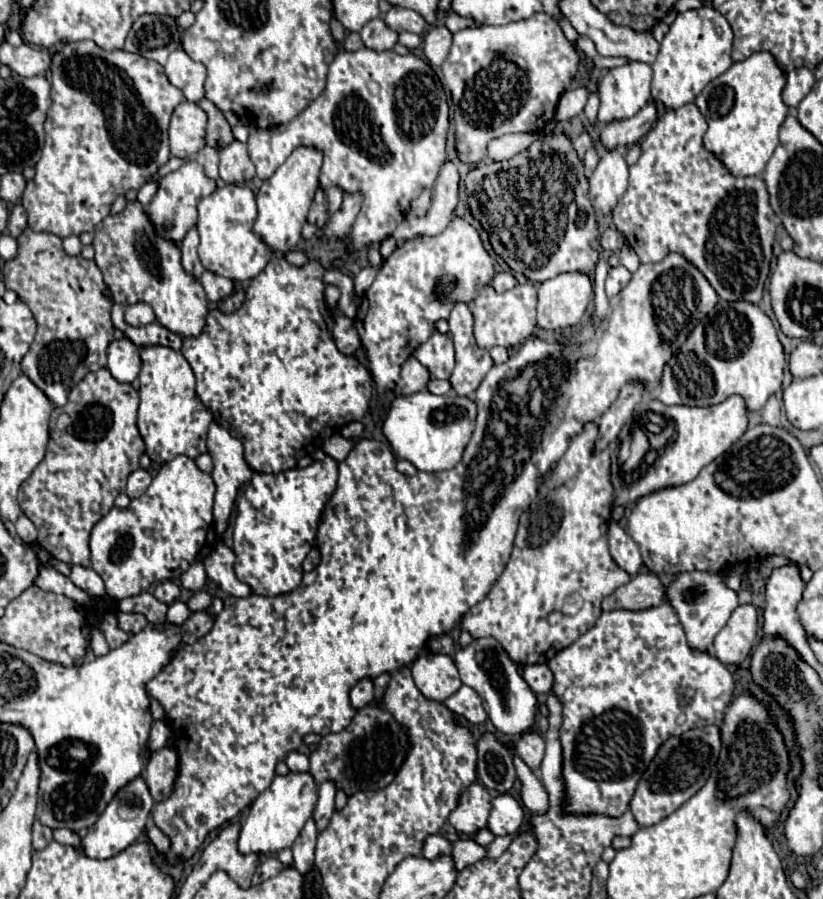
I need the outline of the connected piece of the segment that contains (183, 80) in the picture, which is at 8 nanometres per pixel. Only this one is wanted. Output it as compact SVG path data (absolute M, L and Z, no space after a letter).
M177 49L169 55L165 75L183 91L187 101L199 103L205 97L205 65L195 63L183 49Z

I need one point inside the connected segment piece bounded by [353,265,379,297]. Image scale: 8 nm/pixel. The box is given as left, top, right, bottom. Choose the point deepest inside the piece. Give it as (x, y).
(366, 276)

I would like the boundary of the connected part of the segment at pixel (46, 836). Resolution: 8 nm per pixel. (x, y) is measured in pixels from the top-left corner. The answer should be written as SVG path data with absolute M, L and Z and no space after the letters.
M39 819L33 823L32 835L32 845L35 850L44 849L53 841L53 831L49 827L45 827Z

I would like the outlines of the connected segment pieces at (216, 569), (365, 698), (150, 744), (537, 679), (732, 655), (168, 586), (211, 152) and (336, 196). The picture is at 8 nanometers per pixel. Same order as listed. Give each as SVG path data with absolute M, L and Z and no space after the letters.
M219 543L215 547L215 551L203 561L209 579L213 579L223 591L227 591L233 597L249 597L249 595L253 595L249 585L237 581L237 577L233 573L233 563L235 563L235 553L223 543Z
M361 679L353 689L351 689L351 705L355 709L361 709L373 701L373 681L371 679Z
M153 721L151 725L151 733L149 733L149 741L147 741L147 749L153 753L153 751L159 751L163 747L167 747L167 741L169 741L169 729L163 721Z
M546 663L525 665L523 667L523 679L536 693L550 692L554 681L553 673Z
M739 605L727 625L715 637L715 657L723 665L741 663L751 653L757 637L757 609L753 605Z
M161 581L157 587L155 587L155 593L153 593L161 603L173 603L177 601L179 597L179 587L173 583L173 581Z
M203 147L199 153L197 153L197 159L199 163L205 167L205 175L211 177L211 179L217 179L219 173L217 173L217 167L219 167L219 151L213 149L213 147Z
M329 189L327 191L327 199L329 199L329 213L337 213L339 207L341 207L341 201L343 201L343 193L339 189Z

